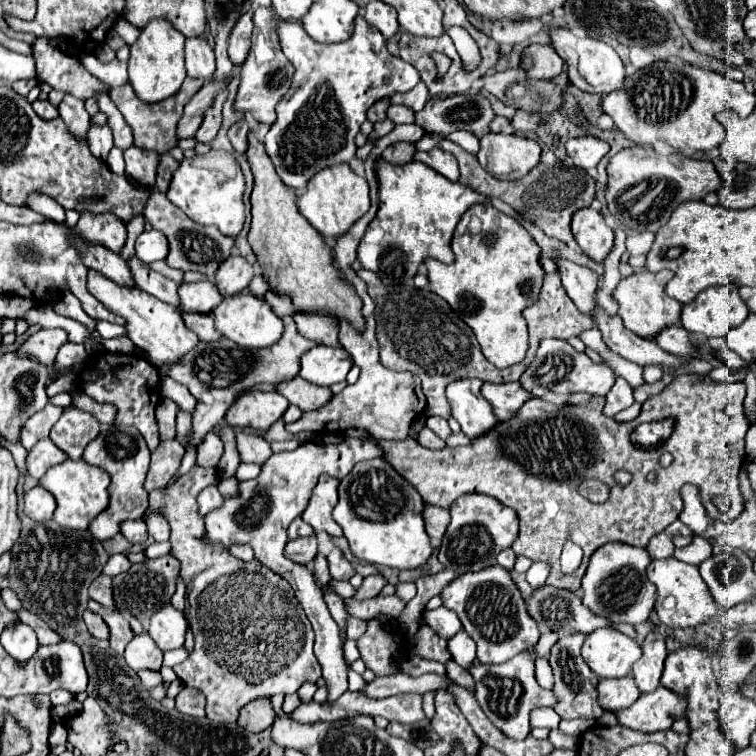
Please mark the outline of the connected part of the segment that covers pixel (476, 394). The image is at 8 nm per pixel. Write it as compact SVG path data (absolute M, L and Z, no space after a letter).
M472 378L472 380L452 382L446 388L446 398L452 406L452 416L460 422L462 432L470 440L480 438L482 434L490 432L498 424L492 406L480 394L480 386L482 382Z

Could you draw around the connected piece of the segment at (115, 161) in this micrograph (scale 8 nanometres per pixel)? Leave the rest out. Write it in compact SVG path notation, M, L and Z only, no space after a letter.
M112 148L108 158L106 158L106 164L110 166L112 172L116 174L124 174L124 158L122 158L122 150L120 148Z

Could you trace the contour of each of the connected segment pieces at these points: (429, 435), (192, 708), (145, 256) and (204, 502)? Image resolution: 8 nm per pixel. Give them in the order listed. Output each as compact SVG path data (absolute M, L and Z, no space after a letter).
M424 428L422 432L420 432L420 436L418 436L418 442L424 446L424 448L430 448L430 450L440 450L440 448L444 448L446 444L444 444L444 440L442 438L438 438L432 430L428 430L428 428Z
M182 688L182 692L176 696L176 708L194 718L203 718L206 716L205 712L206 698L200 690L194 688Z
M158 230L142 232L136 240L136 254L144 264L152 264L156 260L166 260L166 256L168 256L166 236Z
M208 486L206 490L200 492L198 496L198 506L200 506L200 514L206 514L208 510L212 510L214 506L222 504L222 494L218 492L216 486Z

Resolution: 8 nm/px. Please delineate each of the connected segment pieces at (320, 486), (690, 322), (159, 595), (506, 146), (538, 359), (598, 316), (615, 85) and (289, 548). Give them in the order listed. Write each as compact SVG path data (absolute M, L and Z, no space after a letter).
M324 474L312 490L310 502L302 512L306 524L314 528L314 532L326 532L330 536L342 536L342 528L334 522L332 510L338 504L338 480Z
M726 284L726 286L706 288L702 294L698 294L696 300L692 300L690 304L684 304L680 320L682 320L682 328L686 328L688 332L712 338L712 336L726 336L728 330L740 326L748 314L750 314L750 310L742 302L740 294L738 294L738 286Z
M172 556L154 558L152 566L150 562L132 564L132 568L126 574L118 574L114 578L114 602L118 610L126 610L132 616L136 616L144 626L148 624L150 616L160 610L164 604L170 604L170 598L176 590L176 578L180 574L180 562Z
M486 134L480 138L478 162L498 178L522 178L540 162L540 146L516 134Z
M542 340L532 364L520 376L520 384L524 390L532 392L534 396L544 396L546 392L554 394L572 394L572 392L588 392L606 396L606 392L614 384L614 372L606 364L592 362L586 354L576 352L566 340Z
M596 304L592 318L598 326L598 330L602 332L602 340L606 342L606 346L610 346L610 350L614 350L616 354L644 366L644 364L658 364L658 366L680 366L682 358L674 356L674 354L666 354L660 350L658 344L654 342L646 342L644 338L638 338L636 334L630 334L630 330L624 328L622 318L610 316L602 310L600 304Z
M554 28L550 32L550 36L552 36L552 48L558 52L560 58L564 58L564 62L568 66L566 74L576 88L580 88L582 92L602 94L602 96L624 88L626 68L624 68L620 56L608 44L604 44L600 40L594 40L594 38L588 38L588 36L578 38L566 28Z
M316 536L310 538L298 538L298 540L290 540L286 544L286 556L298 564L310 564L316 556L318 542Z

